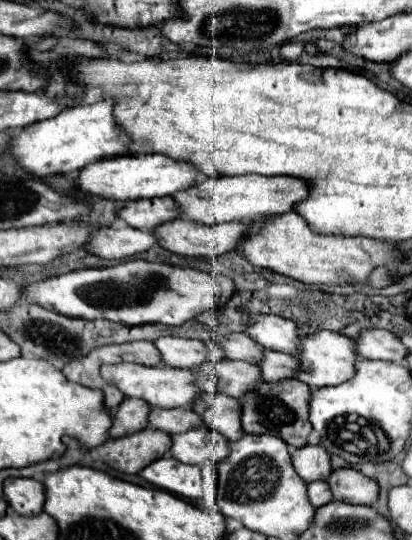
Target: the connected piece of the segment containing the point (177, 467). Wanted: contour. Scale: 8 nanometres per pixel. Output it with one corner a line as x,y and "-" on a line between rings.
161,457
141,471
151,485
185,499
203,497
203,473
197,465
185,465
173,457

